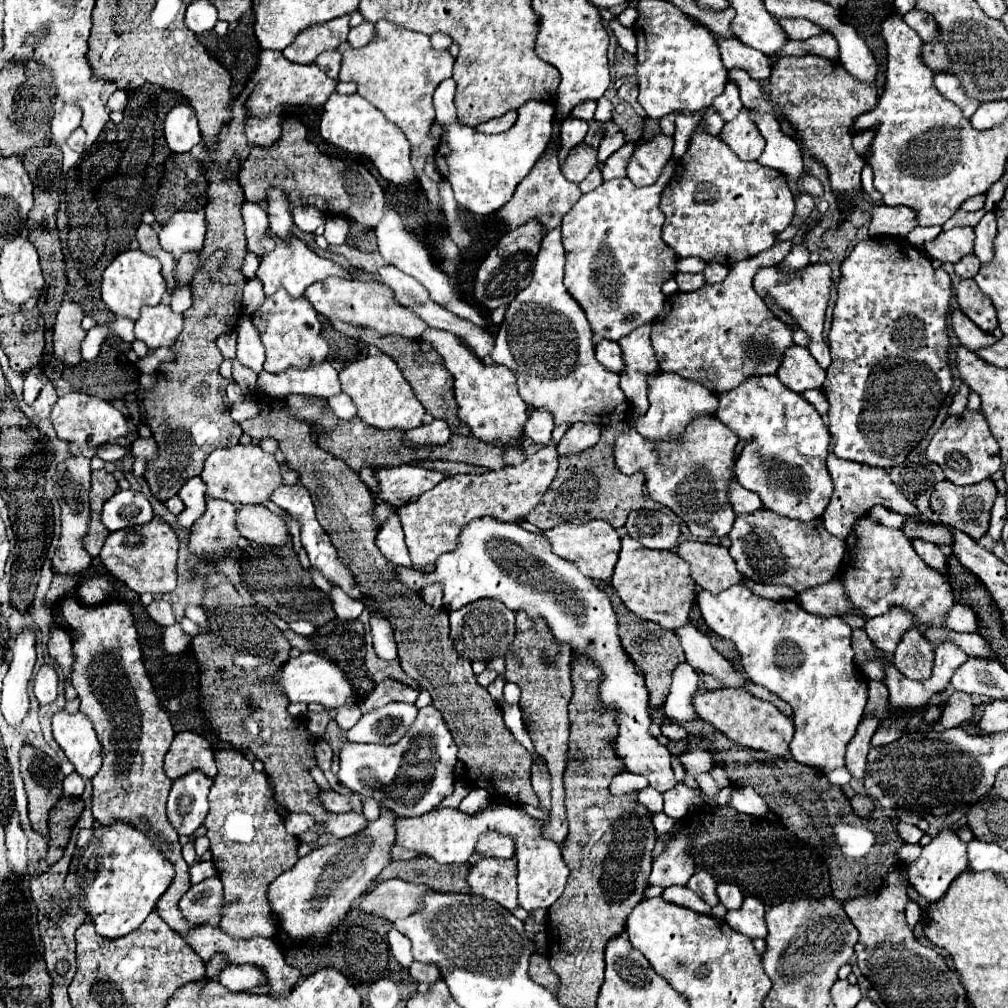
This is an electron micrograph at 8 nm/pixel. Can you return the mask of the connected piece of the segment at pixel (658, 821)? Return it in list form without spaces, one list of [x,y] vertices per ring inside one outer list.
[[[653,813],[651,815],[651,821],[653,821],[653,827],[655,827],[655,831],[657,833],[667,833],[667,831],[671,831],[671,827],[673,827],[673,819],[671,817],[667,817],[665,813]]]

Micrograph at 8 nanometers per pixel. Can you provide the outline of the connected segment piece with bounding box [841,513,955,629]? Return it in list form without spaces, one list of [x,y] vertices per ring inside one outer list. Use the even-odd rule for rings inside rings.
[[[863,513],[849,531],[845,559],[841,563],[841,581],[845,581],[845,593],[849,601],[865,617],[877,617],[889,613],[889,609],[909,609],[917,617],[917,627],[945,627],[945,613],[949,613],[955,603],[951,585],[945,575],[937,569],[929,569],[921,557],[917,557],[911,541],[901,533],[901,529],[889,529],[869,521]]]

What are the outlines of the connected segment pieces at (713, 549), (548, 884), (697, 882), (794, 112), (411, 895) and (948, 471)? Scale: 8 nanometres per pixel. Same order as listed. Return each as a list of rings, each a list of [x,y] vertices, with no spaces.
[[[683,541],[675,553],[691,565],[691,579],[709,593],[721,593],[735,583],[741,583],[741,573],[735,569],[735,561],[729,549],[711,545],[707,541]]]
[[[493,803],[487,809],[479,811],[477,815],[469,815],[449,807],[435,807],[419,817],[398,818],[395,825],[397,845],[419,855],[431,857],[437,863],[465,863],[475,853],[477,837],[481,837],[481,833],[497,831],[501,835],[513,837],[513,841],[517,843],[515,859],[519,869],[519,905],[525,911],[551,907],[565,889],[569,869],[561,857],[561,847],[553,841],[543,839],[541,821],[531,817],[519,805]]]
[[[697,871],[697,873],[689,879],[687,887],[689,887],[691,891],[695,891],[695,893],[697,893],[707,905],[711,905],[711,907],[715,907],[715,905],[721,903],[719,897],[717,897],[717,881],[715,881],[707,871]]]
[[[815,55],[782,57],[771,64],[771,69],[768,85],[749,77],[749,73],[745,73],[743,69],[729,71],[729,79],[735,81],[739,87],[743,105],[749,111],[771,113],[779,119],[785,119],[795,129],[793,139],[799,143],[801,151],[815,157],[827,169],[831,191],[843,201],[849,201],[857,205],[861,211],[871,215],[871,229],[869,229],[871,237],[909,235],[917,225],[917,215],[913,209],[903,205],[899,207],[873,205],[873,209],[869,209],[869,203],[865,203],[861,197],[863,193],[859,175],[863,159],[855,153],[851,145],[851,133],[853,133],[853,121],[861,113],[867,113],[869,109],[875,107],[877,89],[873,85],[865,85],[849,77],[849,73],[839,61],[829,61]]]
[[[401,879],[377,883],[359,897],[359,911],[377,915],[387,921],[397,921],[419,909],[421,895],[431,891],[427,885],[413,885]]]
[[[965,409],[961,415],[949,415],[927,447],[927,459],[937,463],[945,477],[955,485],[973,485],[989,479],[1001,467],[999,445],[989,431],[989,423],[981,411]]]

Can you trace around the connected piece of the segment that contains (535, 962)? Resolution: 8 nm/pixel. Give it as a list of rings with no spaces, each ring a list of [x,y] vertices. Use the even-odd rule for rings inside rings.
[[[533,953],[533,955],[531,955],[529,973],[531,973],[531,979],[533,979],[533,981],[537,981],[539,985],[547,987],[553,995],[557,995],[559,977],[549,969],[549,961],[547,961],[545,955],[539,955],[539,953]]]

